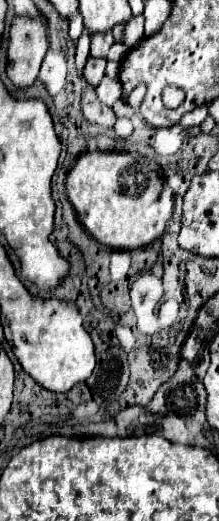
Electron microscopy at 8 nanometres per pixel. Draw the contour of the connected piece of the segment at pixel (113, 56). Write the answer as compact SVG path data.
M115 42L110 48L106 57L107 61L121 62L128 51L128 47L125 44Z

